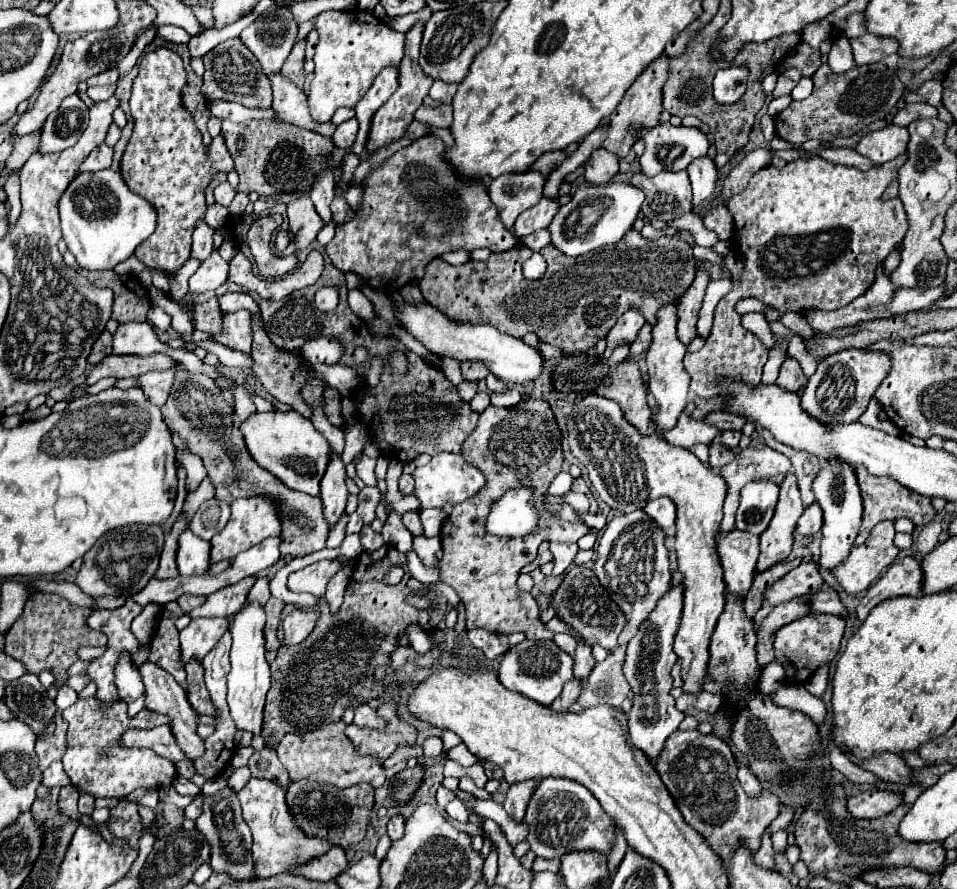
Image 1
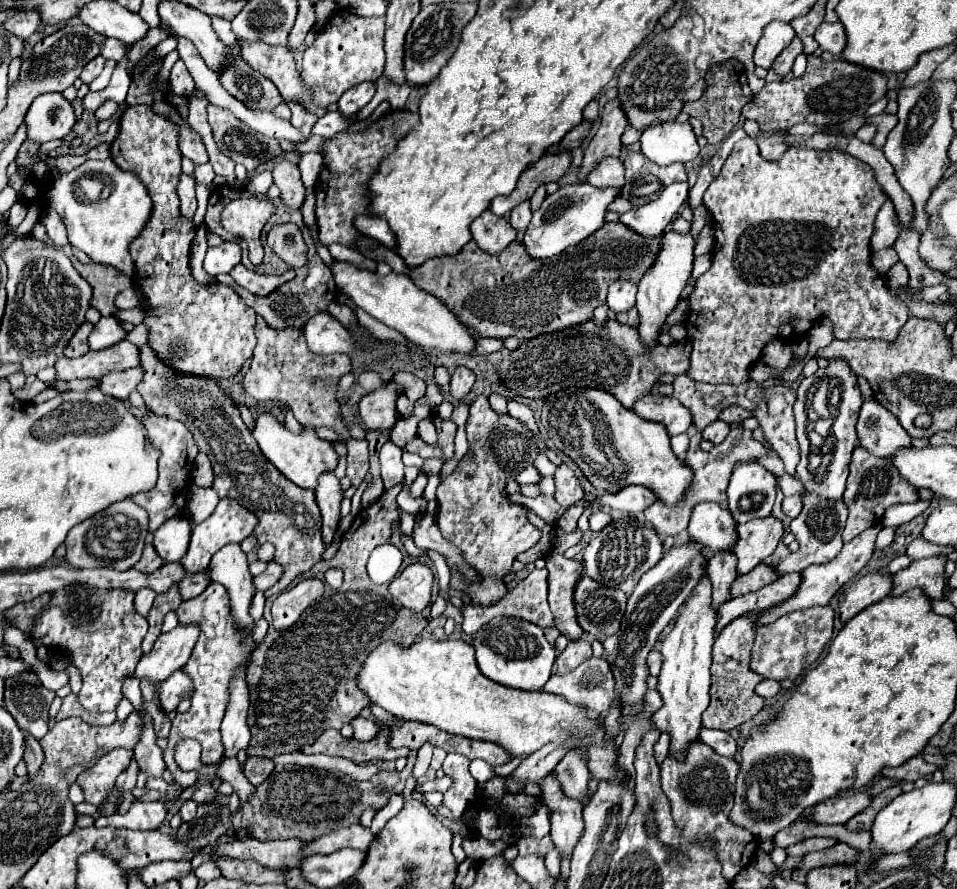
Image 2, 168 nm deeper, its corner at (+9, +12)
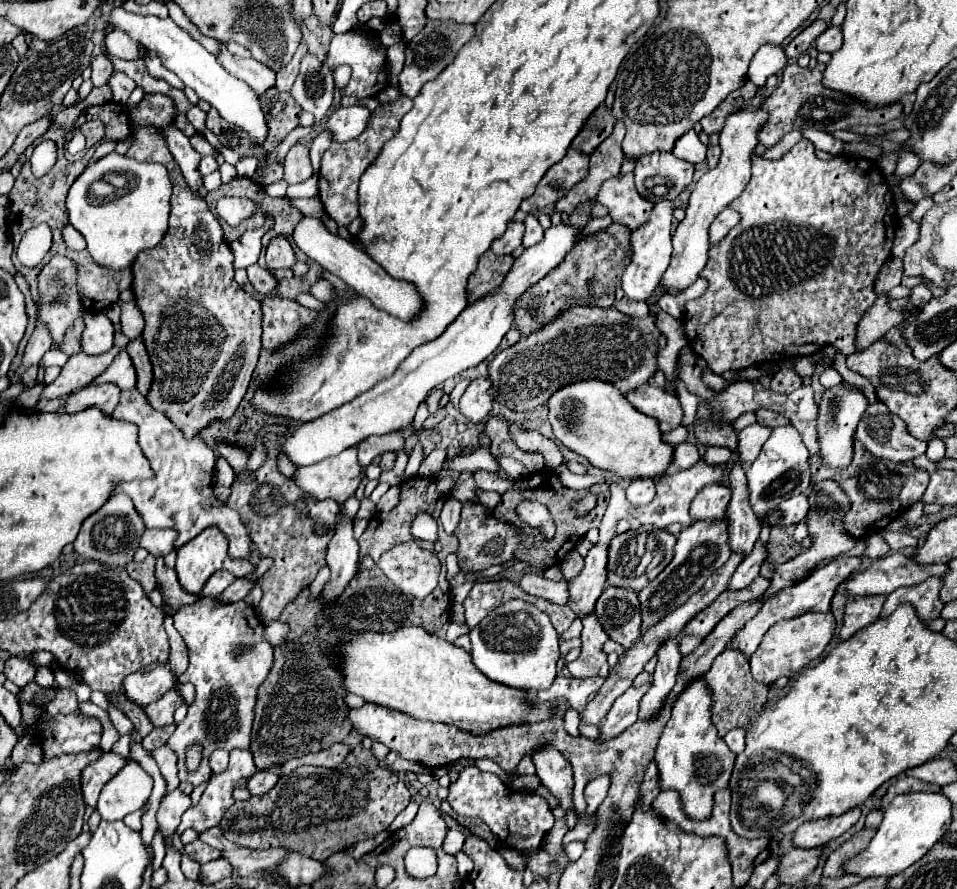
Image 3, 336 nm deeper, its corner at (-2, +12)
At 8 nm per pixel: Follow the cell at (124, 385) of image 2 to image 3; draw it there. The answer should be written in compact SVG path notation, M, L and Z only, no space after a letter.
M112 383L106 385L88 385L76 393L72 393L66 399L66 405L60 407L56 413L78 413L84 411L88 407L96 407L102 413L110 415L114 411L114 407L118 405L120 399L120 389Z

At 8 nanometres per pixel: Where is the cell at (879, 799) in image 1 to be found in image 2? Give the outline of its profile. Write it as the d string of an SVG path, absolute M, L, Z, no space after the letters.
M857 791L853 795L837 795L815 805L809 819L815 823L823 823L823 825L831 825L831 823L843 825L853 815L861 813L871 803L871 799L873 795L869 791Z

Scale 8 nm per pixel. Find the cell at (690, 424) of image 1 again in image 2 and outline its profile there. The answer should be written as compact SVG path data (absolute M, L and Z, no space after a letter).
M651 391L639 399L633 411L647 421L663 423L669 435L685 433L693 425L693 415L685 409L685 405L681 405L675 397L665 397L657 391Z

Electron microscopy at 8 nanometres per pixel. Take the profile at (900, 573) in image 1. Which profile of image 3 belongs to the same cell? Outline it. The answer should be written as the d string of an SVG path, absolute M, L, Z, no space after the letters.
M872 595L872 597L858 597L858 599L850 599L846 603L844 609L844 623L840 629L840 641L850 639L854 633L858 633L860 629L872 625L884 605L886 597L884 595Z

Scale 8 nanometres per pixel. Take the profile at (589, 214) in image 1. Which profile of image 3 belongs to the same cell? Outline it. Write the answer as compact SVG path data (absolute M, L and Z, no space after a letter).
M592 201L580 205L572 215L570 215L570 225L558 225L550 227L544 231L544 239L528 247L510 267L510 273L504 277L500 283L500 289L494 289L488 293L488 297L482 297L476 301L476 305L468 305L464 313L458 315L454 323L434 341L420 345L412 355L408 355L402 365L392 373L392 377L378 381L372 389L360 393L352 401L340 405L338 409L304 423L296 427L290 435L286 435L280 451L286 453L286 457L296 465L296 467L306 467L314 465L326 457L338 455L348 447L358 445L360 441L368 439L370 435L386 435L394 431L408 429L408 425L414 421L418 405L424 401L424 397L442 385L446 379L460 375L462 371L476 367L482 363L488 355L492 355L504 335L510 331L514 317L512 317L512 305L516 303L516 297L524 293L524 289L530 289L536 281L540 281L550 269L554 269L566 253L578 243L576 235L578 231L590 221L590 205Z

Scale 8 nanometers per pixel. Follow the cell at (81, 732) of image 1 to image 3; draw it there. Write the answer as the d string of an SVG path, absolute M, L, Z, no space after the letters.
M104 753L92 765L84 767L84 773L82 773L82 795L84 795L86 805L96 809L96 801L98 801L98 795L100 795L102 787L124 765L126 765L126 759L122 759L120 755Z

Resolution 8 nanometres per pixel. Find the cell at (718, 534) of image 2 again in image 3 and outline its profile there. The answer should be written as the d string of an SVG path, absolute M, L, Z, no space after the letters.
M706 485L694 497L690 505L692 519L722 519L730 501L730 489L726 485Z

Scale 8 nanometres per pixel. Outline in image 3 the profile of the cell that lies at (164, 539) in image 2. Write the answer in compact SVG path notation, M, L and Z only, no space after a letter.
M144 529L140 537L140 547L152 555L168 555L174 549L176 531L172 529Z

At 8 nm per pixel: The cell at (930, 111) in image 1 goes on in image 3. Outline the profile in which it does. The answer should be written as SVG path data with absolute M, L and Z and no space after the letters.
M792 131L792 133L784 135L784 139L780 139L778 145L774 145L772 149L768 149L768 151L764 153L764 157L770 159L770 161L772 161L772 159L780 159L780 157L784 157L800 139L802 139L802 133L800 133L800 131Z

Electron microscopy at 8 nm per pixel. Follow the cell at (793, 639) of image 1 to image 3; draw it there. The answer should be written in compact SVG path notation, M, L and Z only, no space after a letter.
M804 613L796 619L780 621L764 635L760 647L750 657L752 677L764 685L772 685L778 677L798 675L810 661L818 659L834 635L836 623L832 613Z

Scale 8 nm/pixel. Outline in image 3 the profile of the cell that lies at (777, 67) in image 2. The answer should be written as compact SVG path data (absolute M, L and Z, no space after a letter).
M816 19L816 21L814 21L812 25L808 25L796 39L792 39L792 43L786 47L786 55L788 55L790 59L798 59L798 57L812 45L812 41L814 41L820 33L826 31L826 27L828 27L826 21Z

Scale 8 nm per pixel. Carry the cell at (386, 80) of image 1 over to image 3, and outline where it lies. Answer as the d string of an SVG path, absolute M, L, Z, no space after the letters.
M362 105L356 107L340 107L326 119L326 131L332 133L332 141L344 143L354 139L360 131L364 131L364 125L368 123L370 111Z

